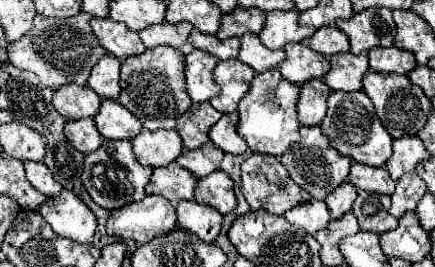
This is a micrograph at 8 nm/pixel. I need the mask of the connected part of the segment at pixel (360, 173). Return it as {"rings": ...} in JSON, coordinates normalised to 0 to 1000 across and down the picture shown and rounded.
{"rings":[[[811,610],[802,678],[839,715],[871,715],[885,730],[899,730],[908,708],[908,678],[894,663],[885,625],[848,625],[834,610]]]}

